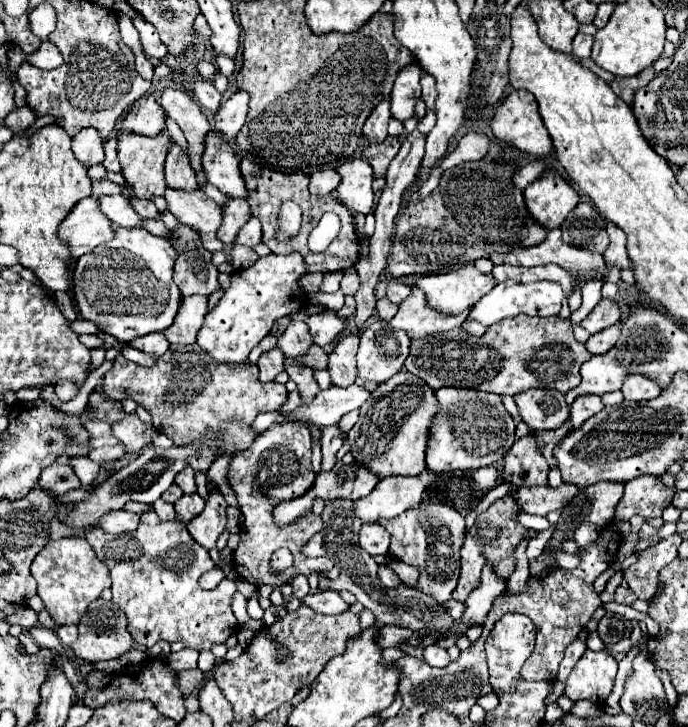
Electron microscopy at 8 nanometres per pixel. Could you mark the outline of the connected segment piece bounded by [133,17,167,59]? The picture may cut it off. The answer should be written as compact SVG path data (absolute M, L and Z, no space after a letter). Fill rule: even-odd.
M137 17L133 19L137 31L139 31L139 37L141 37L141 45L143 45L143 53L147 57L153 57L153 59L163 59L167 55L167 47L165 43L161 43L155 27L151 23L145 23L143 17Z

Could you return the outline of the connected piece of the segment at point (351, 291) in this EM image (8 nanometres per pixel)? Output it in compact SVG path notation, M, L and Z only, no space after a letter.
M351 267L349 271L343 271L343 279L341 279L341 291L345 295L355 295L359 287L359 275L355 271L355 267Z

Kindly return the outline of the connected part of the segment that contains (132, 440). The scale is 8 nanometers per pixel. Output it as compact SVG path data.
M125 415L123 421L113 425L113 435L121 441L125 453L137 453L151 443L153 427L145 427L137 415Z

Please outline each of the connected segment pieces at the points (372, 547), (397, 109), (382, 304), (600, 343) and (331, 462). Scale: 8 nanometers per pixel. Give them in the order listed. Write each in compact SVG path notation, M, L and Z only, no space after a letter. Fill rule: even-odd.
M363 523L359 531L359 545L369 555L387 555L389 551L389 533L377 523Z
M407 65L405 69L399 71L393 93L391 93L391 117L405 123L407 119L413 117L415 103L421 97L421 69L419 65Z
M379 299L377 301L377 315L379 319L389 319L389 315L395 315L397 313L397 305L393 305L389 299Z
M619 325L615 327L609 327L597 335L591 335L587 341L585 341L585 347L595 355L595 353L607 353L619 339Z
M325 427L321 433L321 451L323 451L323 461L321 461L321 471L331 471L337 463L335 453L341 449L343 445L343 437L339 433L339 427Z

